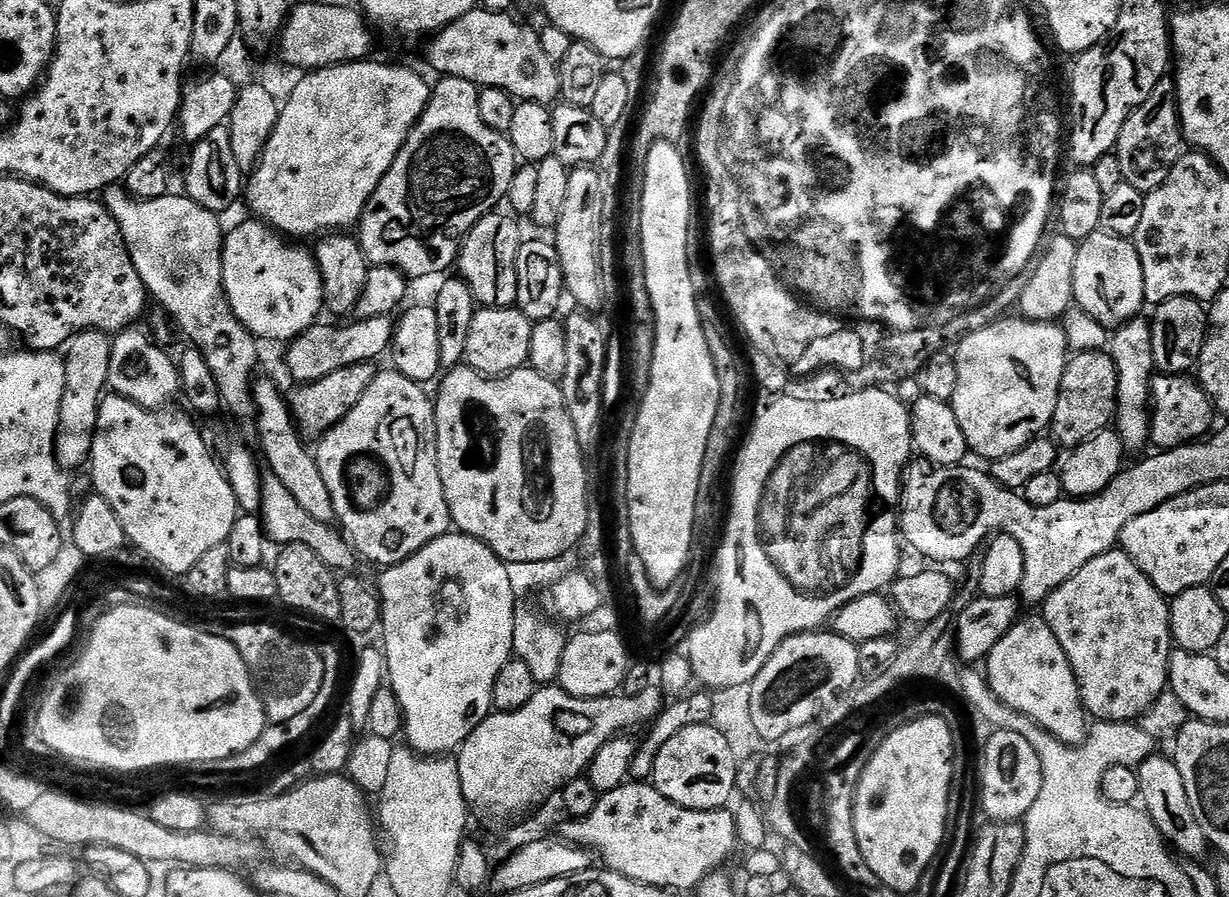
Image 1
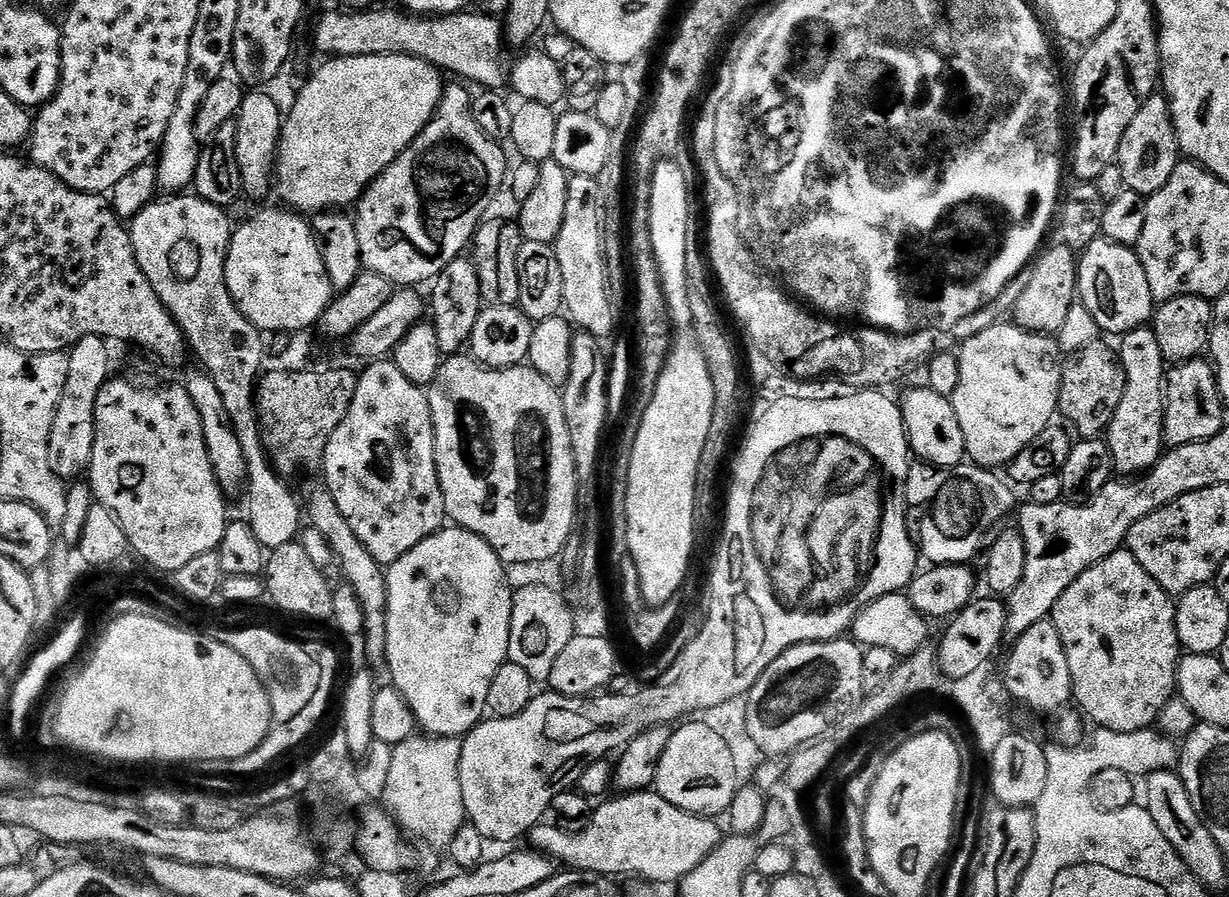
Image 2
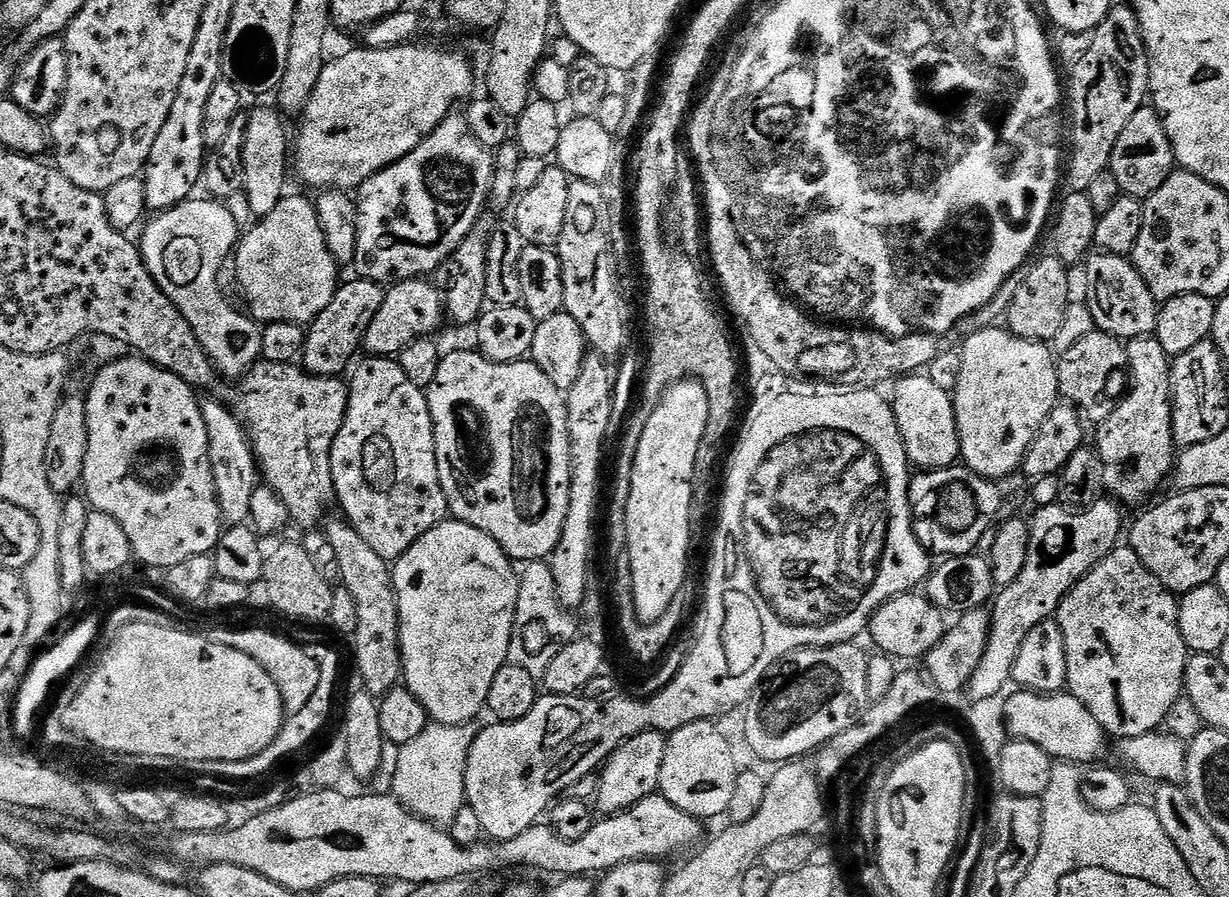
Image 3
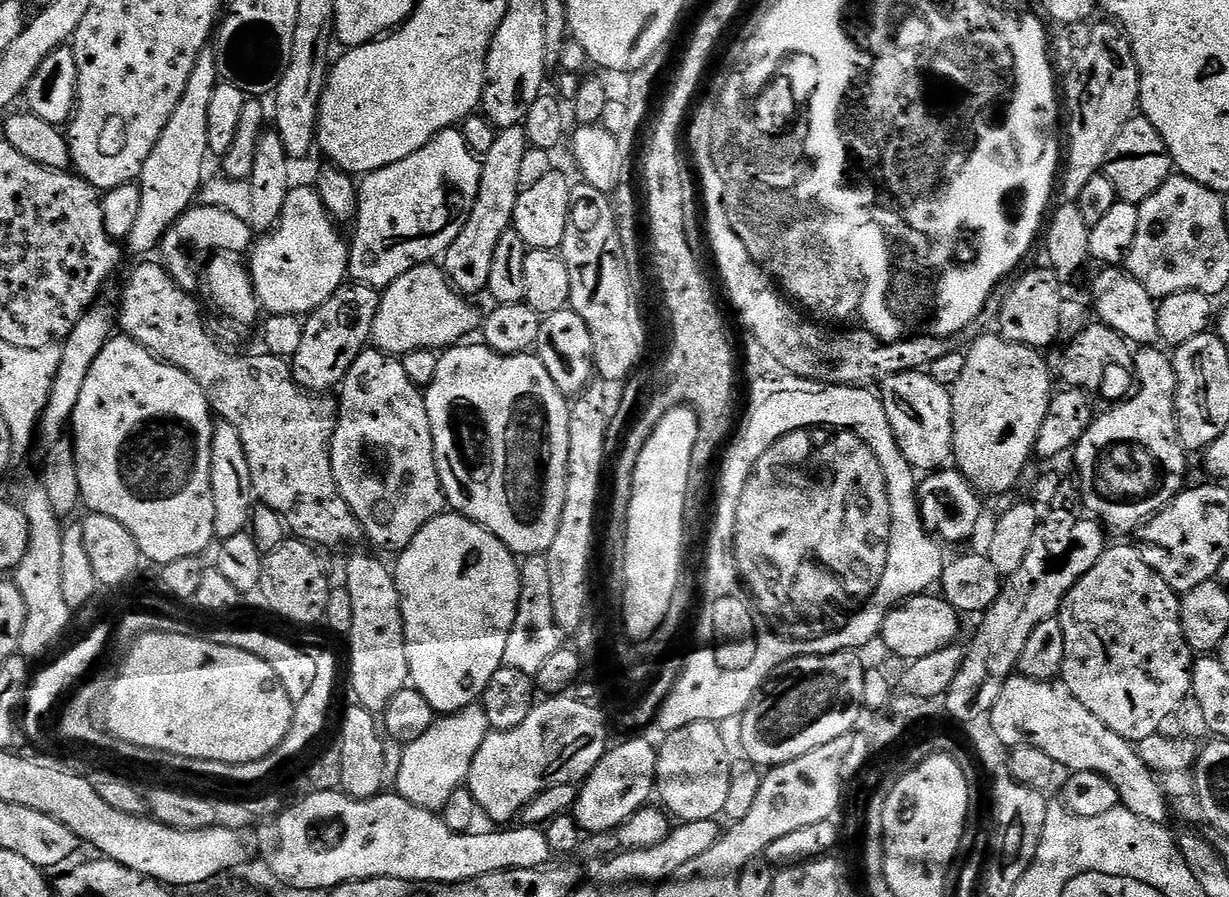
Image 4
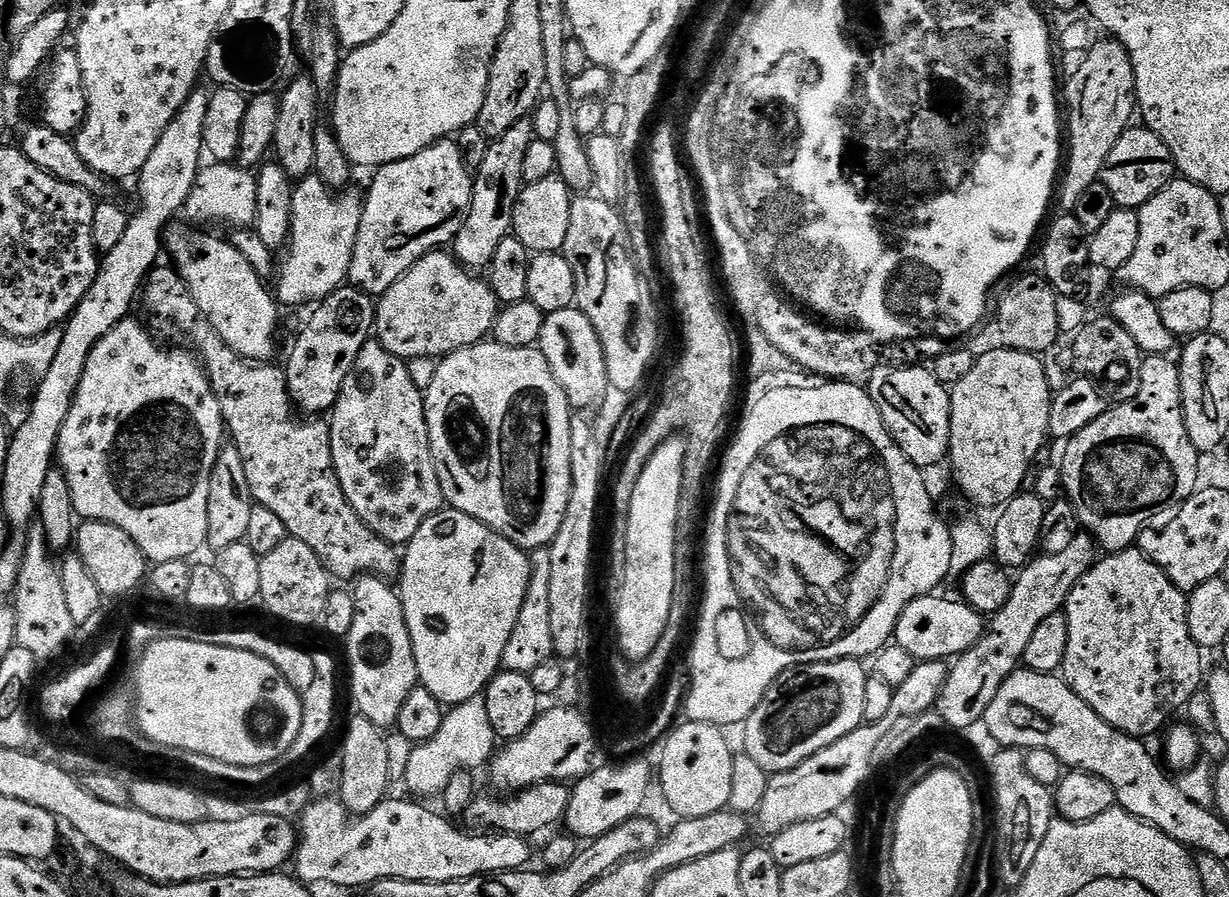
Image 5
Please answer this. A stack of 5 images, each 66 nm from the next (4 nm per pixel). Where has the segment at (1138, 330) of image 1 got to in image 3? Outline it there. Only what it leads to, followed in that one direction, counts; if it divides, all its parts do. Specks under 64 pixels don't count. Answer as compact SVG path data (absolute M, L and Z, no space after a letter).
M1155 335L1134 338L1127 341L1126 347L1128 349L1126 372L1127 375L1132 375L1132 393L1105 418L1104 425L1096 432L1094 450L1099 454L1104 467L1102 484L1113 492L1111 495L1124 506L1144 503L1147 505L1153 499L1151 496L1163 486L1164 479L1167 476L1169 479L1173 475L1178 455L1172 437L1172 366L1166 350L1162 350L1162 342L1158 342Z

